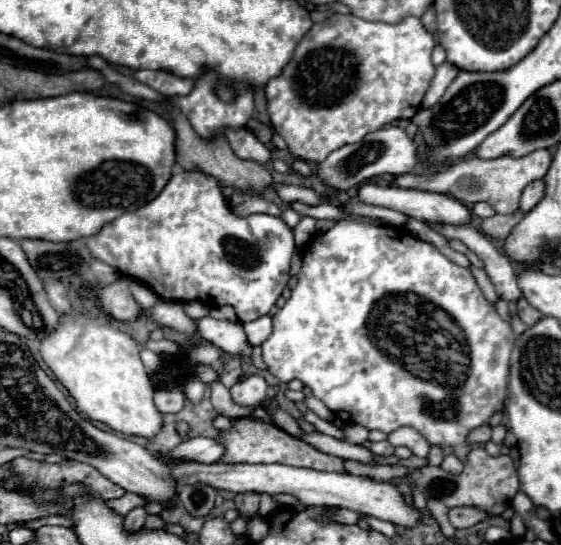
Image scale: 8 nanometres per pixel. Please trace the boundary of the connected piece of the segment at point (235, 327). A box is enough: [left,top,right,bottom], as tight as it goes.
[198,316,252,356]

